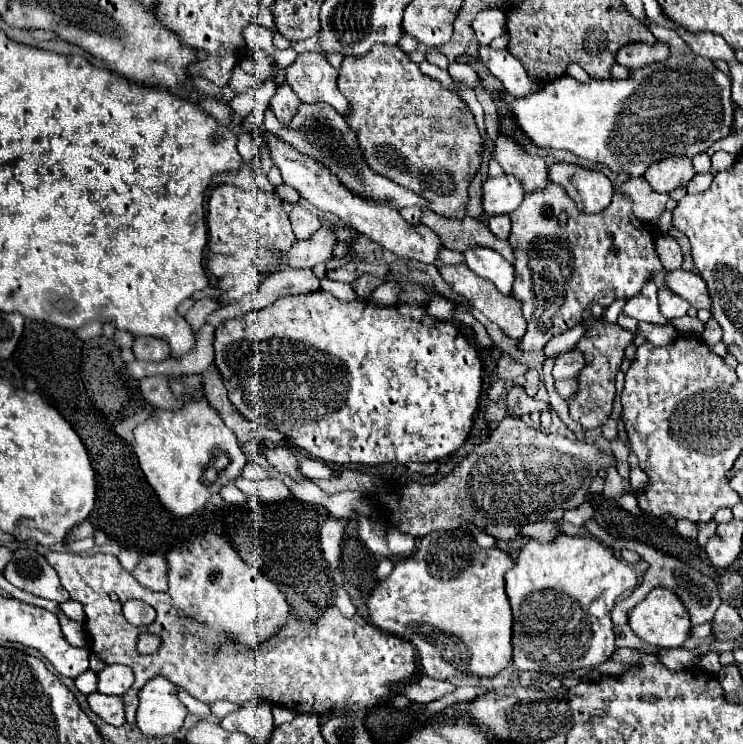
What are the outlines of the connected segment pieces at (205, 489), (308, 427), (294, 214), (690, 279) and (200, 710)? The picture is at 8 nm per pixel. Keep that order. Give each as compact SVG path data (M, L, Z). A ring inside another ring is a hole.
M190 400L178 412L154 410L154 414L134 430L134 452L160 504L178 518L202 510L222 486L240 476L246 464L246 456L234 432L220 420L208 400Z
M318 290L310 294L298 294L298 296L284 296L272 302L266 308L248 312L240 318L226 320L216 330L216 366L222 374L222 382L228 390L228 400L234 404L234 408L244 414L250 422L266 426L266 428L278 428L284 432L288 440L292 440L300 450L308 452L314 458L320 458L324 462L332 464L386 464L386 462L434 462L440 458L450 456L456 452L468 438L472 428L472 416L478 408L480 392L482 392L482 362L478 356L478 350L474 348L472 340L464 338L456 326L450 322L440 322L432 318L426 308L422 306L376 306L366 300L360 302L340 302L330 292Z
M294 204L290 210L290 222L294 228L294 234L298 240L308 240L322 224L320 218L310 214L308 210L304 210L300 204Z
M686 270L666 272L666 288L678 294L680 298L688 300L694 308L710 308L710 296L706 292L706 284L694 272Z
M180 690L178 694L180 694L180 700L188 706L188 712L190 712L190 714L196 714L198 718L204 718L206 714L210 714L210 706L208 706L208 704L192 698L192 696L190 696L188 692L184 692L184 690Z

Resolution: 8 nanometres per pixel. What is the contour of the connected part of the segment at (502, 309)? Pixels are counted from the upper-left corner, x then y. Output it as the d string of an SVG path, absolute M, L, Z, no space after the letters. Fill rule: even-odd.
M440 264L438 266L440 276L444 278L444 282L458 294L464 296L468 302L472 302L472 306L476 310L480 310L488 320L492 320L494 324L498 324L498 328L512 340L520 340L526 332L526 320L522 316L522 304L518 304L514 300L514 296L502 296L494 284L490 284L490 280L482 280L480 276L474 276L474 272L470 272L470 268L466 268L466 264L458 264L458 266L446 266Z

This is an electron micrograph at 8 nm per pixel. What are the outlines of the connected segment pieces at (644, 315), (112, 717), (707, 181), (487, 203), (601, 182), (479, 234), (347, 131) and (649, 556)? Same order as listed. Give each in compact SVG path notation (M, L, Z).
M648 282L644 284L642 292L634 298L630 298L624 306L624 314L638 320L638 322L650 322L650 324L658 324L658 326L666 326L668 320L662 316L660 308L658 308L658 300L656 300L656 284Z
M92 692L92 694L88 694L88 706L106 724L112 724L112 726L124 724L122 698L120 696L106 696L106 694L100 694L100 692Z
M711 173L707 174L696 174L694 178L686 186L688 194L700 194L707 190L713 180L713 175Z
M504 174L500 178L486 178L482 186L482 210L484 216L510 214L522 202L524 192L518 188L518 180L514 176Z
M556 162L550 166L550 182L562 186L576 202L576 208L586 214L602 212L612 202L612 182L602 172L584 170L576 164Z
M426 212L422 218L422 224L432 228L440 236L440 240L446 244L446 248L450 248L450 250L464 252L466 248L476 244L476 246L486 246L486 248L500 252L512 264L516 262L510 242L496 238L490 232L486 220L470 218L470 216L466 216L464 220L450 220L450 218L442 218L434 212Z
M302 102L288 124L278 122L272 112L266 112L266 132L278 136L282 142L290 144L292 148L296 148L304 156L324 164L342 184L346 184L346 188L352 194L356 194L356 196L360 196L364 200L390 204L396 210L412 206L412 204L426 204L426 200L422 200L422 196L418 196L416 192L410 192L408 188L402 188L402 186L394 184L392 180L388 180L388 178L384 178L380 174L376 174L366 164L366 158L362 156L362 150L358 146L356 132L348 126L344 116L334 112L334 108L330 104L324 104L324 102L304 104Z
M586 520L584 526L596 534L598 538L602 538L606 544L610 544L616 552L620 552L622 548L630 548L630 550L636 550L638 554L642 554L642 558L649 564L649 568L643 576L641 584L638 584L632 594L628 598L617 601L613 610L611 611L611 619L614 625L623 625L628 622L628 612L640 603L640 600L652 590L652 586L662 586L662 588L668 588L672 590L680 600L682 604L686 606L688 614L690 614L690 622L692 626L698 626L698 624L706 624L714 618L714 612L716 608L722 604L720 600L720 594L718 594L718 586L716 586L716 580L712 576L706 576L698 570L689 567L687 564L682 563L680 560L672 560L672 556L666 556L662 554L660 550L654 550L652 546L646 546L646 544L640 544L640 542L630 542L630 540L618 540L618 538L612 538L608 532L604 532L594 520Z

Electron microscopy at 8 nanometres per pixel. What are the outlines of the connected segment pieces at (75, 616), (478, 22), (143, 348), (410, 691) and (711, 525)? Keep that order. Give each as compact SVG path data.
M68 600L64 604L58 604L58 610L64 616L68 616L70 620L74 620L74 622L82 622L84 620L84 608L82 608L82 604L78 604L74 600Z
M500 8L480 10L472 22L472 28L480 44L490 44L494 38L502 36L504 26L506 26L506 14Z
M138 336L132 346L138 360L150 360L150 362L162 362L170 356L170 346L162 338L154 336Z
M422 676L418 682L412 682L406 686L404 696L410 702L418 702L418 704L428 704L432 700L438 700L450 692L454 692L456 686L446 682L446 680L434 680L428 676Z
M714 520L698 524L698 538L696 538L696 544L698 544L698 548L704 548L706 540L708 540L710 536L714 536L714 532L716 532L716 522L714 522Z

